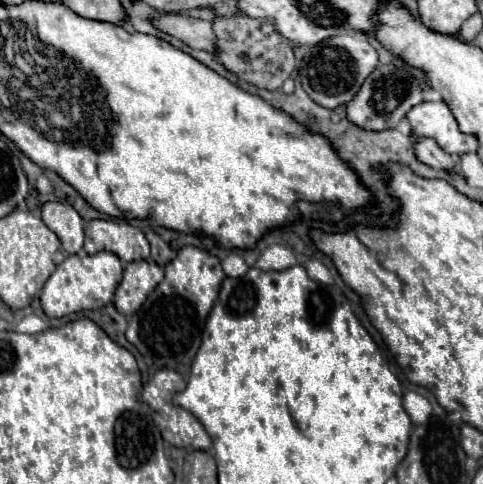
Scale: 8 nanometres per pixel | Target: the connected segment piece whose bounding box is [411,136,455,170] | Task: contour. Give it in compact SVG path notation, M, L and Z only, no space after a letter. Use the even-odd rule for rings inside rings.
M411 136L413 140L413 150L415 150L415 156L423 162L423 164L429 164L431 168L453 168L455 162L453 162L453 156L449 156L447 152L443 152L439 148L439 144L433 140L433 138L423 138L423 136Z

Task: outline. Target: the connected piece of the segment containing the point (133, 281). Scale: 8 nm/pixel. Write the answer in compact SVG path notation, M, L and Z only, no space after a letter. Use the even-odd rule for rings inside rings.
M145 260L129 262L115 292L115 308L121 314L133 314L163 279L164 270L157 264Z

